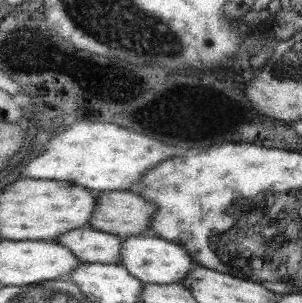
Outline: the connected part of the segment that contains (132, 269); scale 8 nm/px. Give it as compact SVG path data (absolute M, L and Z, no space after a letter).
M152 233L141 236L131 236L121 240L121 260L117 264L128 269L129 274L135 275L143 283L152 285L168 285L180 283L189 276L196 262L180 244L168 242Z

